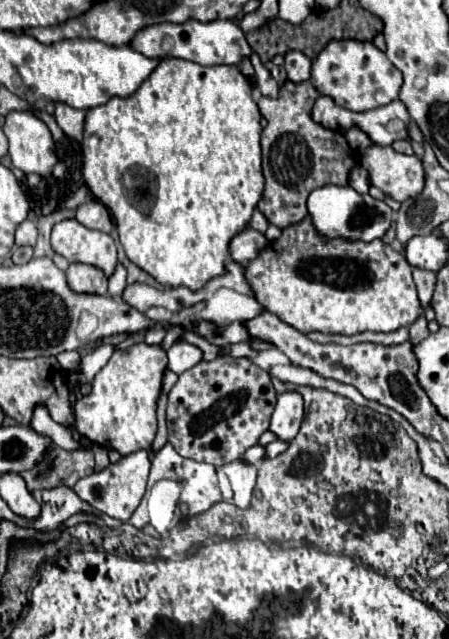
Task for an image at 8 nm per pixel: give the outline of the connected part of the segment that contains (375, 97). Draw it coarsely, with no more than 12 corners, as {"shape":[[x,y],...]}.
{"shape":[[329,42],[311,82],[353,112],[399,96],[401,72],[373,42]]}

